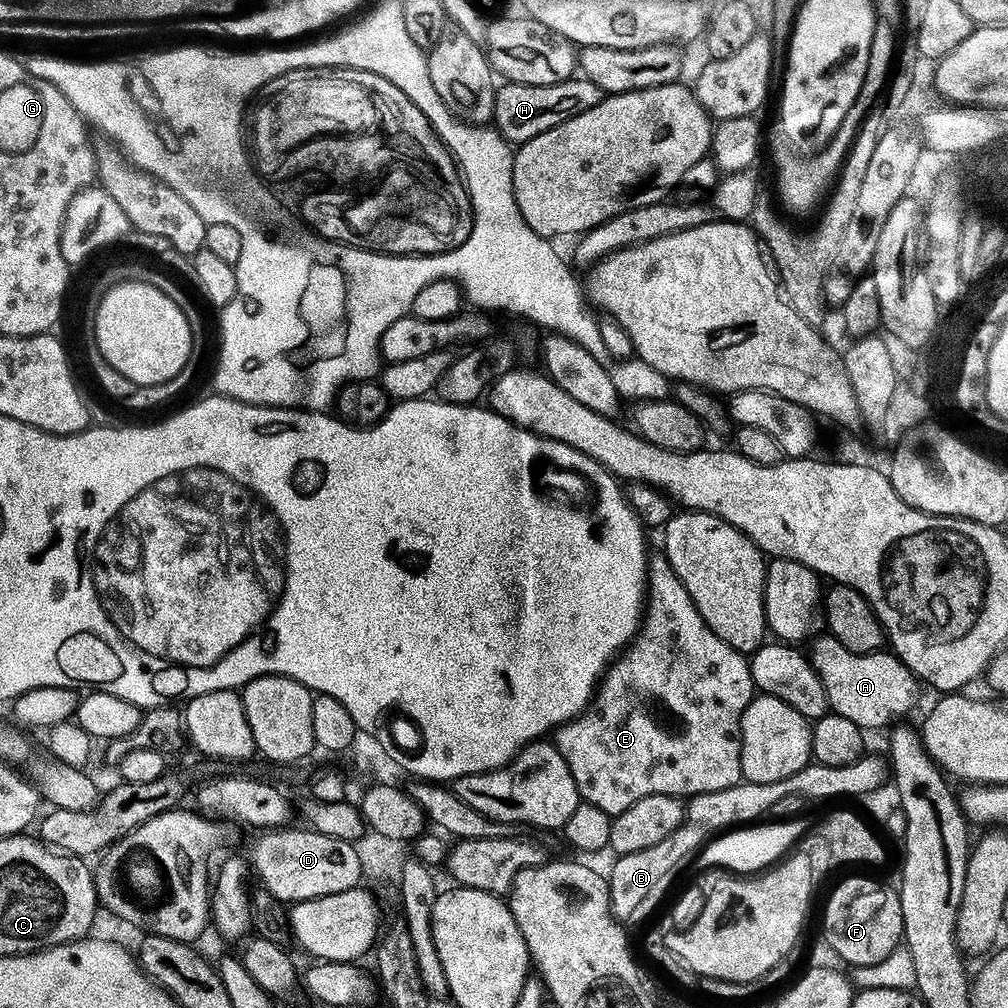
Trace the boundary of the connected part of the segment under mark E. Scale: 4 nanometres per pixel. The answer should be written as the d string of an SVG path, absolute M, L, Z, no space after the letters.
M656 554L648 562L648 587L640 629L636 631L631 644L627 645L605 668L590 707L575 716L573 720L567 720L565 724L561 724L559 728L555 729L554 743L556 749L562 754L562 758L566 758L566 766L570 766L570 774L574 774L574 782L580 791L581 801L598 806L598 810L602 810L610 817L622 814L622 810L626 810L626 806L634 806L634 802L638 802L638 798L646 798L650 794L691 798L710 790L726 790L726 786L734 786L741 783L742 780L740 774L740 719L746 706L752 701L753 695L754 685L745 653L733 650L729 644L722 642L722 638L718 638L718 634L714 634L714 630L710 630L710 626L706 626L702 614L698 614L698 606L694 606L694 598L690 598L686 586L682 586L678 574L674 574L668 559L662 554Z

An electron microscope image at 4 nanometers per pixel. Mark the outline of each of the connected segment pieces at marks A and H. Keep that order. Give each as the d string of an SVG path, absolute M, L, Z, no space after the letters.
M830 634L817 635L810 647L812 669L826 690L829 709L835 715L850 718L861 730L887 729L907 717L904 715L915 706L918 681L891 651L851 652Z
M573 78L550 86L530 86L511 82L504 82L501 85L501 88L499 85L494 92L496 101L492 120L496 131L509 142L523 142L534 138L558 126L562 121L590 110L590 106L598 106L602 98L600 88L594 86L594 82L583 78Z

